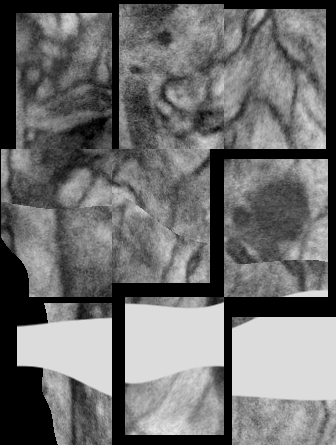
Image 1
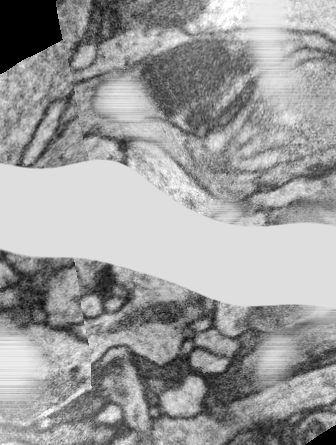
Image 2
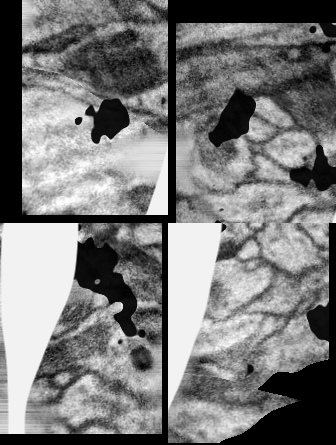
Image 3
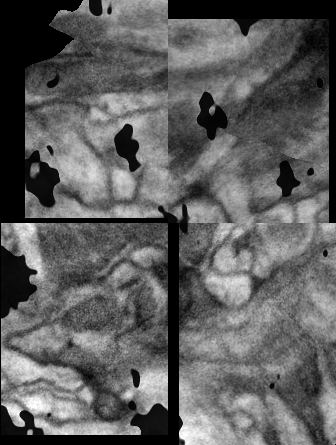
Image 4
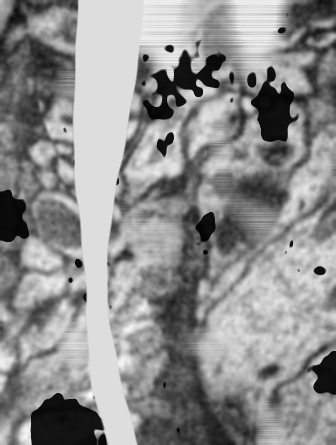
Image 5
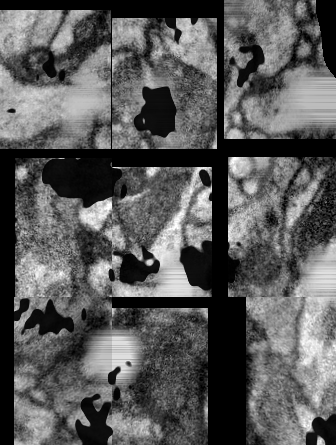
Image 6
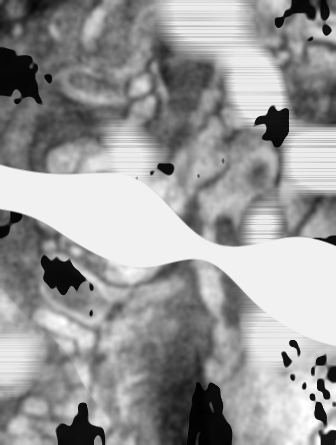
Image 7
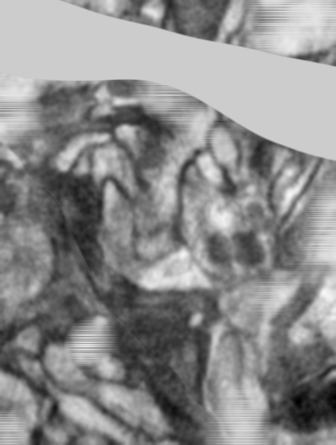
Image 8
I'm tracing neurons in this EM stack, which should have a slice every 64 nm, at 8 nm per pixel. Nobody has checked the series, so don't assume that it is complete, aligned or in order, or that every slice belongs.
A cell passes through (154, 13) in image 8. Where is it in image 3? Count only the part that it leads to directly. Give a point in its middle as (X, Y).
(64, 377)

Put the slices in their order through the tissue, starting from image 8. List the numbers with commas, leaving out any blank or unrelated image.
8, 6, 4, 7, 5, 3, 1, 2

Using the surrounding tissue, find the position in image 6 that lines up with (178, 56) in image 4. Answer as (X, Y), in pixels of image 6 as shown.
(313, 311)

